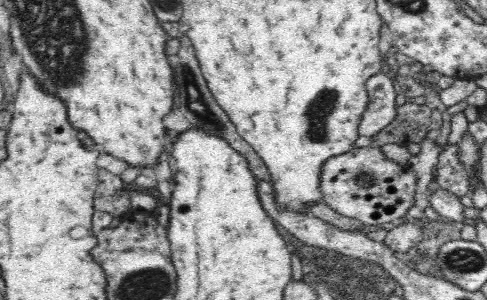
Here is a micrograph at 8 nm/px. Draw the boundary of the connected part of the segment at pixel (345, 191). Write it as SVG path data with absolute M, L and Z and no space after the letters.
M370 146L330 157L320 167L320 202L365 226L385 225L404 217L406 211L414 205L417 178L410 166L412 164L409 161L406 166L393 165L380 148Z

